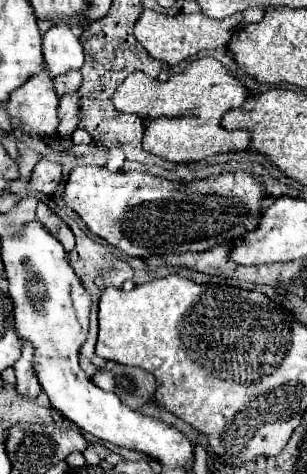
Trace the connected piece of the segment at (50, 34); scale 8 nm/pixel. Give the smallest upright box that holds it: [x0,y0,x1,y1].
[42,22,84,76]

